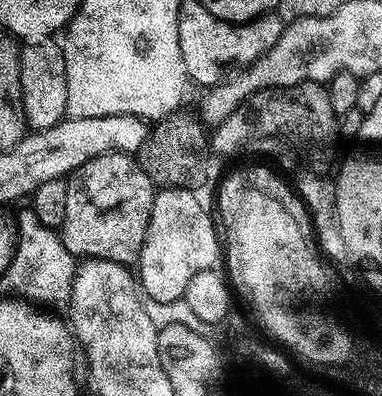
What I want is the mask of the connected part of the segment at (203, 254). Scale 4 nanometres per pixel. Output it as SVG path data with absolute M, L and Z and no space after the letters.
M160 187L156 191L153 214L149 214L149 230L137 265L137 284L144 297L165 303L177 302L183 299L185 290L189 290L189 282L197 274L214 269L218 260L220 263L221 236L216 221L195 196L198 195L190 188Z

